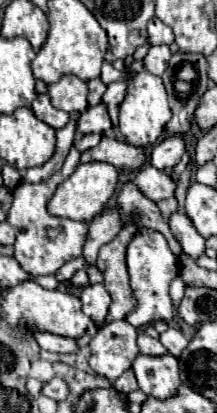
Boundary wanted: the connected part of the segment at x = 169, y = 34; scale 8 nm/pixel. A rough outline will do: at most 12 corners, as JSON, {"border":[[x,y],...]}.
{"border":[[154,17],[148,23],[150,45],[170,45],[174,31]]}

